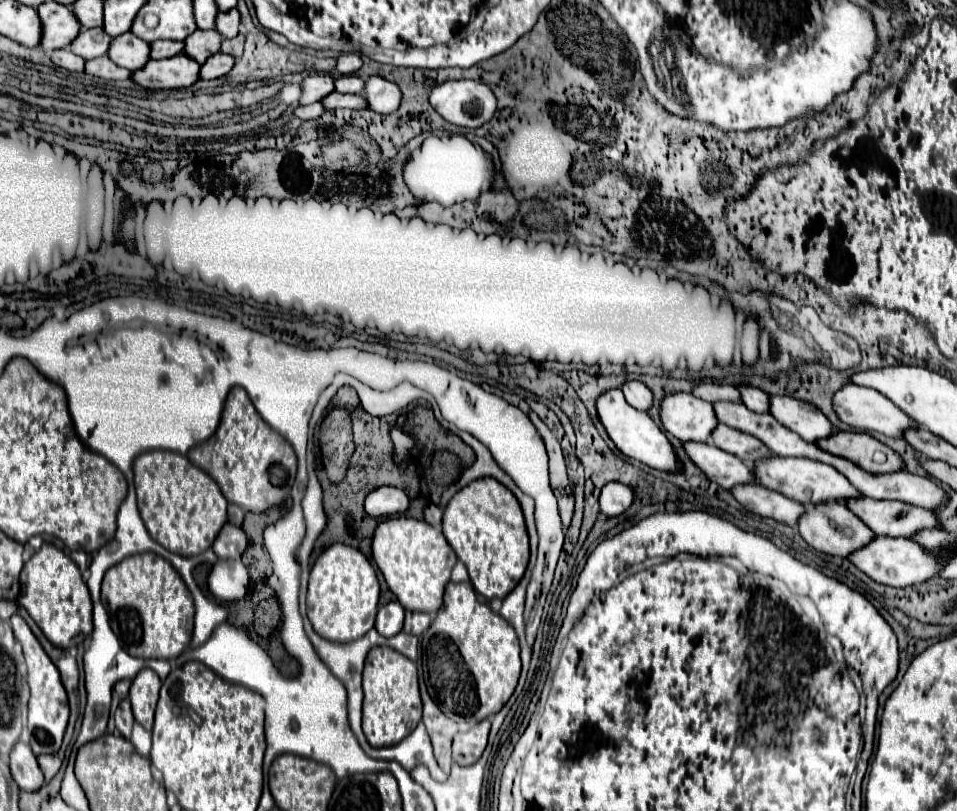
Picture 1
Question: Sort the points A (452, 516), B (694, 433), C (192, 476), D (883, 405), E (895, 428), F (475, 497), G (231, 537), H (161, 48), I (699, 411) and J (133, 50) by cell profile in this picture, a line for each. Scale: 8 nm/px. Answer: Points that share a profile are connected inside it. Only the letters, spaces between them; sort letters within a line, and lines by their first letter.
A F
B I
C
D E
G
H
J

